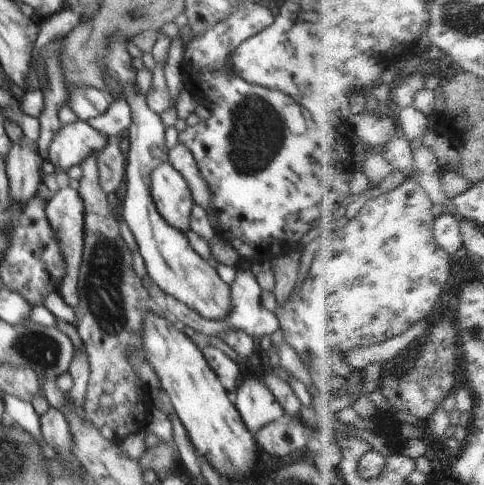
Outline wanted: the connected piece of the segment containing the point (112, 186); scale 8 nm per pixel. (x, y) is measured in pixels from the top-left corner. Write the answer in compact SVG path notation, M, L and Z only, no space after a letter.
M113 136L96 154L99 185L105 193L115 192L125 184L126 160L119 149L120 137Z

